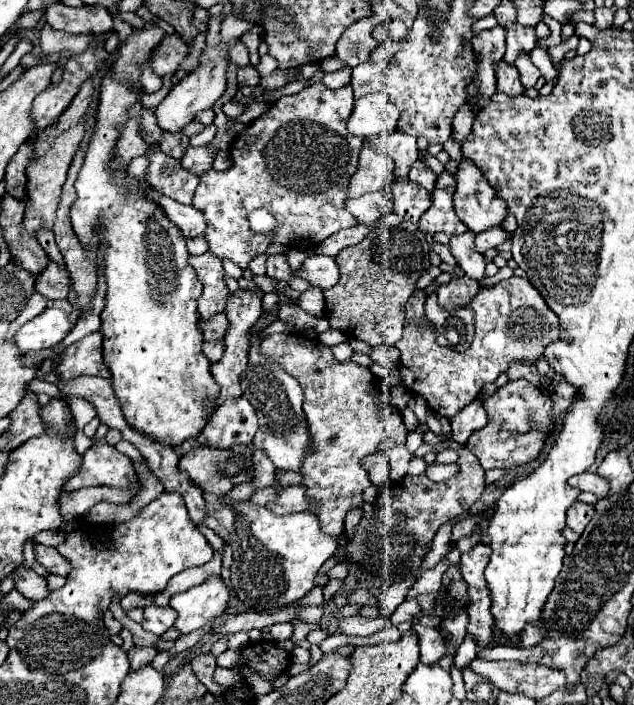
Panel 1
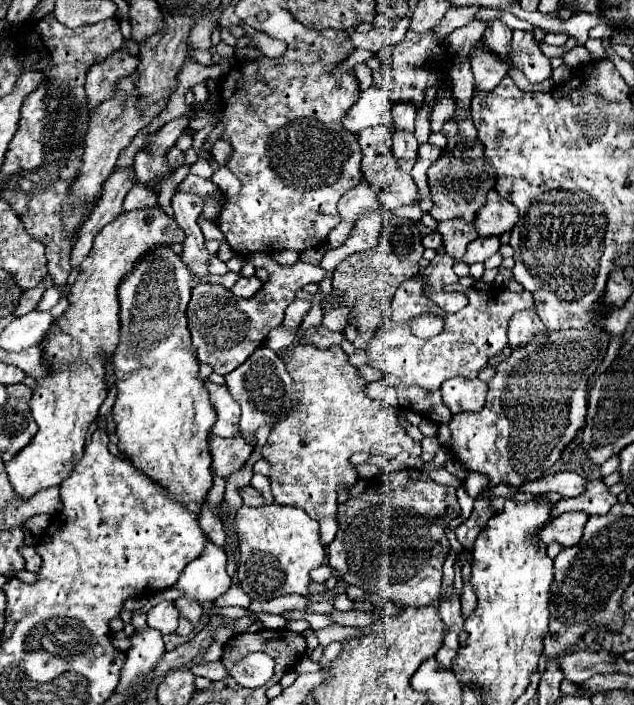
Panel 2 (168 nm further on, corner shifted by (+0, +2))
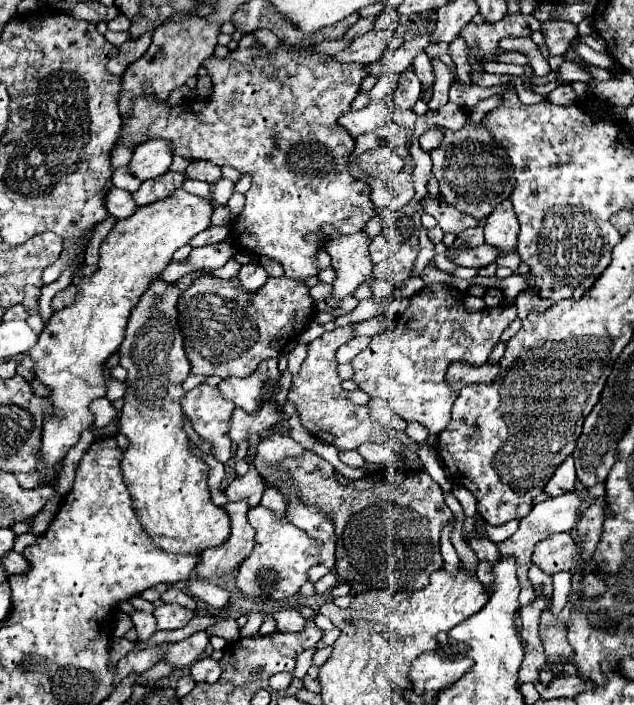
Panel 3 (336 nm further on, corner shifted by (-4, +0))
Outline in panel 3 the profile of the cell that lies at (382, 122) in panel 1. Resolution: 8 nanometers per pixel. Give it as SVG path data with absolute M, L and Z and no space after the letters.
M379 99L369 103L361 111L343 113L339 119L339 125L345 127L351 133L351 137L357 137L361 133L369 133L369 131L375 131L377 127L383 127L389 119L391 119L391 111L387 101Z

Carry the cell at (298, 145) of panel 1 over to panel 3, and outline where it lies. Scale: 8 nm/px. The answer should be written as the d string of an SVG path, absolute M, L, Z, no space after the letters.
M245 35L239 41L239 47L229 51L225 59L209 57L207 63L203 63L213 81L209 99L201 103L189 99L181 107L169 107L167 103L153 99L137 99L133 117L123 121L119 145L137 147L147 139L161 137L173 143L175 155L211 161L215 165L231 165L241 173L249 173L253 183L247 191L243 211L233 221L233 243L249 253L267 255L279 261L287 277L305 279L319 273L315 267L315 253L329 241L327 235L319 241L307 241L307 233L323 235L321 227L331 225L341 235L351 235L361 231L375 215L375 207L369 201L369 183L359 181L349 173L355 141L337 123L357 97L361 81L367 77L367 65L339 63L327 53L311 53L305 47L297 49L285 43L279 43L275 51L267 51L267 47L253 41L257 41L253 35Z

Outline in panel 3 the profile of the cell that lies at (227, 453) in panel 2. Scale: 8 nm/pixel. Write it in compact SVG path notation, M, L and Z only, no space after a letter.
M263 403L259 413L255 415L247 415L243 409L237 407L229 421L227 437L231 439L233 445L239 445L241 441L247 441L247 437L251 437L253 433L261 435L263 431L271 429L281 419L283 419L283 413L277 413L275 403Z

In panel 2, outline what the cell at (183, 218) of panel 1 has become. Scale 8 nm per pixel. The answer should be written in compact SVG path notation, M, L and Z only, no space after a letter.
M133 185L131 193L127 193L127 197L123 201L123 211L153 207L153 205L157 205L157 195L145 185Z

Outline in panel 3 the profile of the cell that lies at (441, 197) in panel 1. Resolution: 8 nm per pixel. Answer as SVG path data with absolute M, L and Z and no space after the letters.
M467 121L465 129L461 131L445 129L441 147L431 151L431 161L443 201L453 205L461 213L473 215L475 219L487 217L513 191L515 179L507 177L507 173L511 171L511 161L507 159L505 151L495 149L495 139L483 125L473 127L471 121Z

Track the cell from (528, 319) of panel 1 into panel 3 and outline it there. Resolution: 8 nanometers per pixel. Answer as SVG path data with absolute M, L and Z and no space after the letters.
M435 283L421 289L411 297L409 307L399 317L393 329L375 335L367 349L363 349L353 361L353 381L361 391L371 397L379 397L391 403L395 413L409 421L417 421L439 435L447 425L451 407L459 393L449 389L445 373L451 363L465 361L471 365L487 363L489 353L501 339L501 333L515 321L515 305L485 307L483 311L471 313L463 303L465 295L453 287Z

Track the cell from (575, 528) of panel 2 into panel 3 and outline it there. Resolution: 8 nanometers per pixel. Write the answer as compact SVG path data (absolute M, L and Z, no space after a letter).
M557 533L539 541L533 553L533 563L537 563L549 575L575 569L579 563L579 549L573 535Z

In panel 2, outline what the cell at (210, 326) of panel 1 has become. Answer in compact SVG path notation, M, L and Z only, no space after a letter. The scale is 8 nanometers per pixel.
M254 253L248 259L255 268L263 268L269 273L269 281L249 299L235 297L223 285L211 283L197 283L191 289L191 301L187 305L187 323L193 339L195 357L199 363L207 363L213 367L215 373L227 375L245 363L257 347L261 347L271 329L277 329L285 317L287 305L297 297L295 293L313 281L323 279L323 269L319 265L309 263L295 263L293 267L281 267L271 259L267 253Z

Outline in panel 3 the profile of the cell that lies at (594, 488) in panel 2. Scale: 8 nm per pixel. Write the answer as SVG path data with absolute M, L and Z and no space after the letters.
M571 491L567 495L551 497L551 499L543 501L543 503L537 503L537 505L533 505L531 513L521 519L521 527L517 529L517 533L499 543L499 551L501 551L503 557L513 555L517 559L517 577L519 577L519 585L521 585L521 597L519 597L521 607L529 605L535 599L535 589L533 589L533 585L531 585L531 581L527 577L527 571L531 567L531 555L533 555L533 549L535 549L535 543L539 543L541 539L545 539L545 537L549 537L553 533L571 531L575 527L575 523L577 523L577 515L579 515L581 507L583 507L583 499L575 491Z

